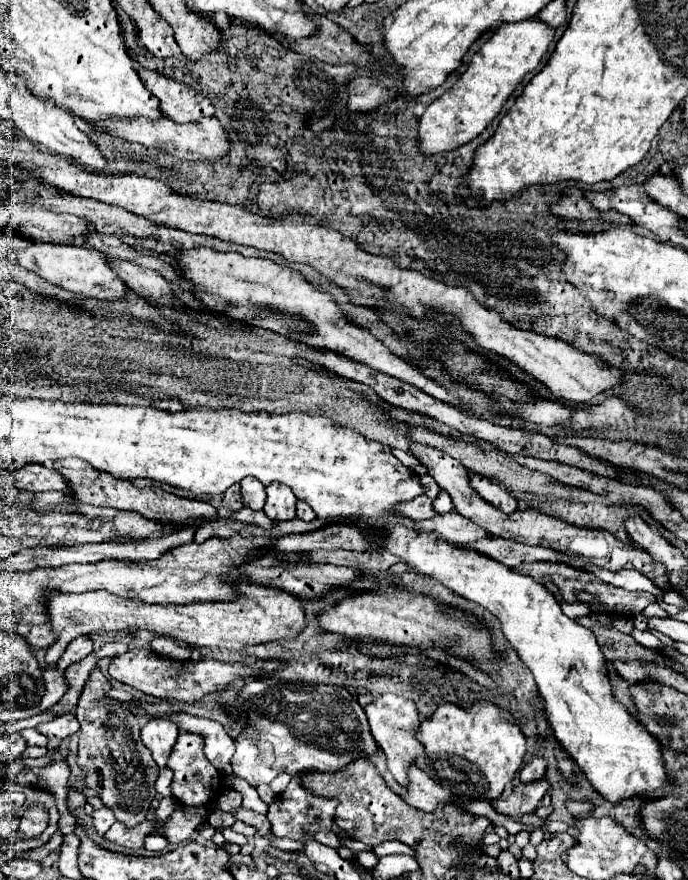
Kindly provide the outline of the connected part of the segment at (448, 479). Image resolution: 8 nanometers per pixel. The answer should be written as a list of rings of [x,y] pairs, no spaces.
[[[410,441],[410,453],[414,457],[418,457],[418,461],[428,469],[428,475],[432,475],[436,479],[436,483],[440,485],[440,489],[444,489],[446,493],[450,493],[452,503],[454,503],[454,509],[460,515],[476,521],[476,525],[484,527],[492,535],[496,535],[496,537],[508,537],[508,539],[522,541],[522,543],[528,543],[528,545],[546,545],[546,547],[552,547],[556,551],[580,555],[586,561],[590,561],[590,563],[594,563],[598,567],[610,569],[610,571],[636,569],[642,575],[646,575],[648,579],[652,579],[656,583],[656,587],[662,587],[662,589],[670,587],[670,583],[666,581],[666,571],[662,569],[662,565],[658,565],[656,561],[652,561],[652,557],[648,553],[644,553],[642,549],[636,549],[630,543],[618,541],[612,533],[602,531],[602,529],[580,529],[580,527],[574,527],[574,525],[570,525],[570,523],[566,523],[562,519],[556,519],[556,517],[550,517],[546,513],[540,513],[536,509],[518,509],[512,515],[504,515],[502,511],[494,509],[494,505],[490,505],[488,501],[484,501],[472,489],[472,485],[470,485],[470,473],[454,457],[450,457],[448,453],[444,453],[440,449],[434,449],[430,445],[418,443],[418,441]]]

